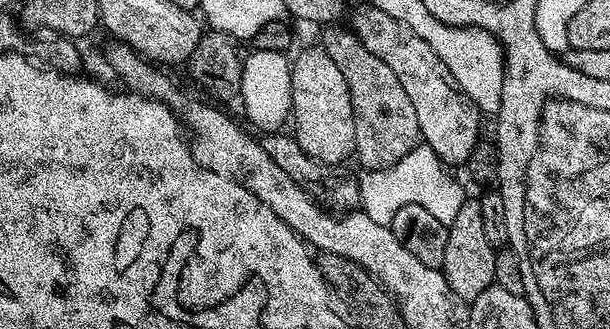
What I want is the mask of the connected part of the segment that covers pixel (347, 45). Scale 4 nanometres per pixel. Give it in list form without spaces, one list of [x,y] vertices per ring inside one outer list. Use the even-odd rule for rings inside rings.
[[[329,27],[319,41],[320,48],[325,50],[327,55],[331,55],[331,60],[335,62],[335,67],[339,67],[339,72],[343,74],[343,79],[347,79],[347,91],[351,95],[351,107],[353,108],[353,118],[355,119],[355,157],[365,164],[366,170],[374,169],[390,169],[395,163],[399,163],[399,159],[407,156],[412,149],[421,141],[421,132],[419,131],[419,118],[415,115],[415,106],[411,104],[411,99],[407,99],[407,91],[403,91],[403,83],[399,83],[399,79],[395,79],[395,71],[391,71],[391,67],[387,67],[387,63],[383,63],[383,59],[371,55],[371,51],[367,51],[367,47],[363,47],[363,43],[358,39],[352,28],[333,29],[337,27]]]

